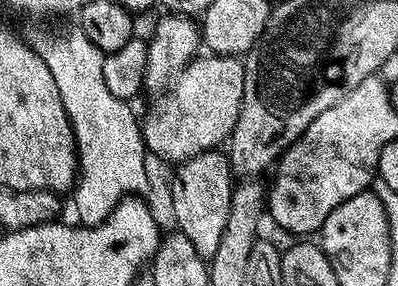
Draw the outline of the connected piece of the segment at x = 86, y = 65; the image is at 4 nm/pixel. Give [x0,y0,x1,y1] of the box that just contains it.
[31,26,149,226]

